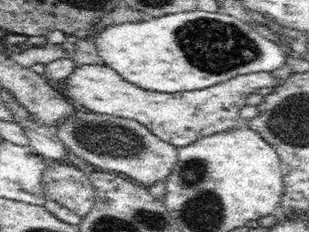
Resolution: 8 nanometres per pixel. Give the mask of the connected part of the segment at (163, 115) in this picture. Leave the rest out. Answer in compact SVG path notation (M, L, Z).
M84 64L76 67L76 70L68 75L61 84L61 90L69 100L89 108L92 112L140 122L160 140L180 148L199 141L204 136L222 134L226 130L236 130L245 125L240 119L239 112L246 106L248 95L262 87L276 85L278 79L271 73L262 71L236 75L230 80L218 82L202 90L183 91L184 94L160 93L155 90L144 90L124 80L116 71L104 64Z

